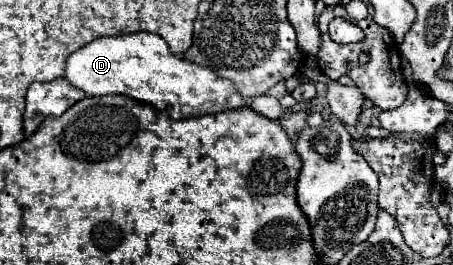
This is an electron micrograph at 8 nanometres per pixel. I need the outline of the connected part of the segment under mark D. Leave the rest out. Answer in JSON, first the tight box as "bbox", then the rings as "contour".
{"bbox":[62,32,246,120],"contour":[[[152,32],[92,40],[88,46],[82,46],[68,56],[62,78],[74,88],[80,88],[86,96],[124,94],[158,110],[168,110],[174,120],[246,106],[246,100],[236,92],[232,82],[216,76],[208,68],[172,54],[166,40]]]}

